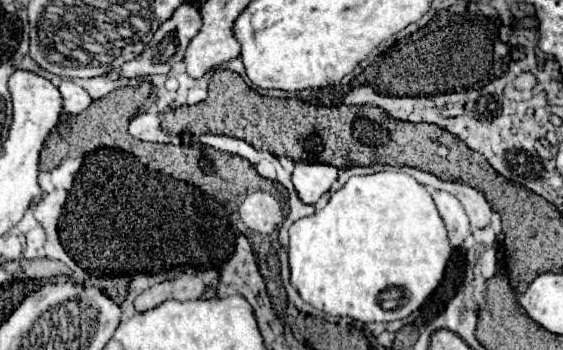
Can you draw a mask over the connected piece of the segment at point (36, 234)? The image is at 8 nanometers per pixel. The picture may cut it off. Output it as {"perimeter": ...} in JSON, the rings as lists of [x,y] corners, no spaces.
{"perimeter":[[[34,227],[26,233],[26,249],[24,249],[24,257],[26,259],[36,259],[40,257],[40,249],[44,247],[44,231],[40,227]]]}

